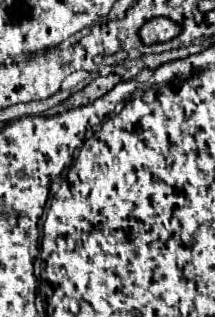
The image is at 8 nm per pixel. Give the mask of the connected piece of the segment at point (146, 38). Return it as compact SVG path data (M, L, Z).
M161 16L161 18L151 18L143 24L139 36L145 44L157 44L157 42L167 42L175 38L181 32L181 24Z

